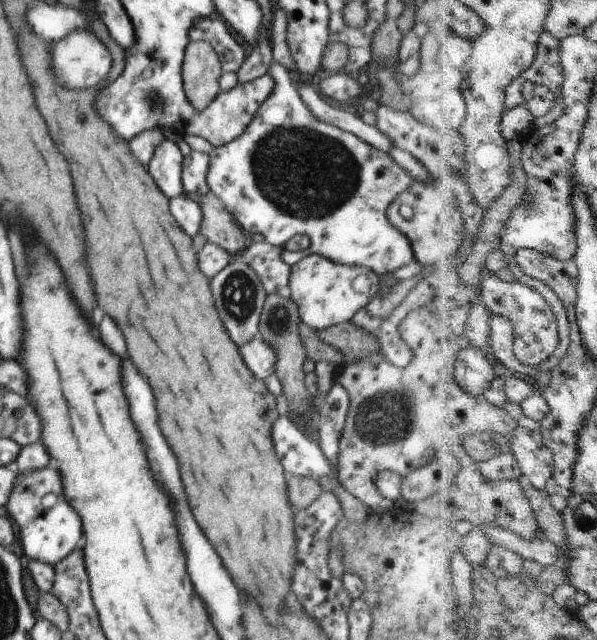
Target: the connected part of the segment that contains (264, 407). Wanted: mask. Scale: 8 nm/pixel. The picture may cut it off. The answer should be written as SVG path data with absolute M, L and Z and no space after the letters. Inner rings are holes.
M99 16L92 18L91 30L111 52L113 64L108 78L100 86L86 92L72 92L56 84L54 76L48 70L50 54L46 52L46 46L36 34L24 28L24 24L18 30L18 36L22 40L22 60L26 64L30 80L34 82L34 94L40 112L48 124L52 140L70 164L76 200L86 228L90 260L88 264L98 306L116 320L116 324L126 336L128 356L134 358L136 368L148 378L150 386L154 388L160 426L170 442L170 448L174 448L174 454L178 456L180 452L182 482L186 486L188 504L198 526L202 528L202 532L206 532L206 538L216 548L222 562L228 566L228 572L238 590L248 598L260 598L264 602L262 610L266 612L266 616L270 616L270 624L278 624L278 620L272 616L278 616L290 596L290 584L296 566L296 534L294 514L286 498L284 468L274 454L274 444L270 436L270 428L279 417L276 397L266 390L267 386L262 382L264 379L254 378L254 374L246 368L236 344L224 330L218 318L218 311L214 308L211 282L198 270L194 248L166 246L192 244L190 236L180 230L172 214L168 214L168 198L152 182L150 174L138 162L134 162L128 150L128 142L116 138L110 126L100 122L100 118L94 114L94 94L114 82L123 72L125 51L110 37Z

